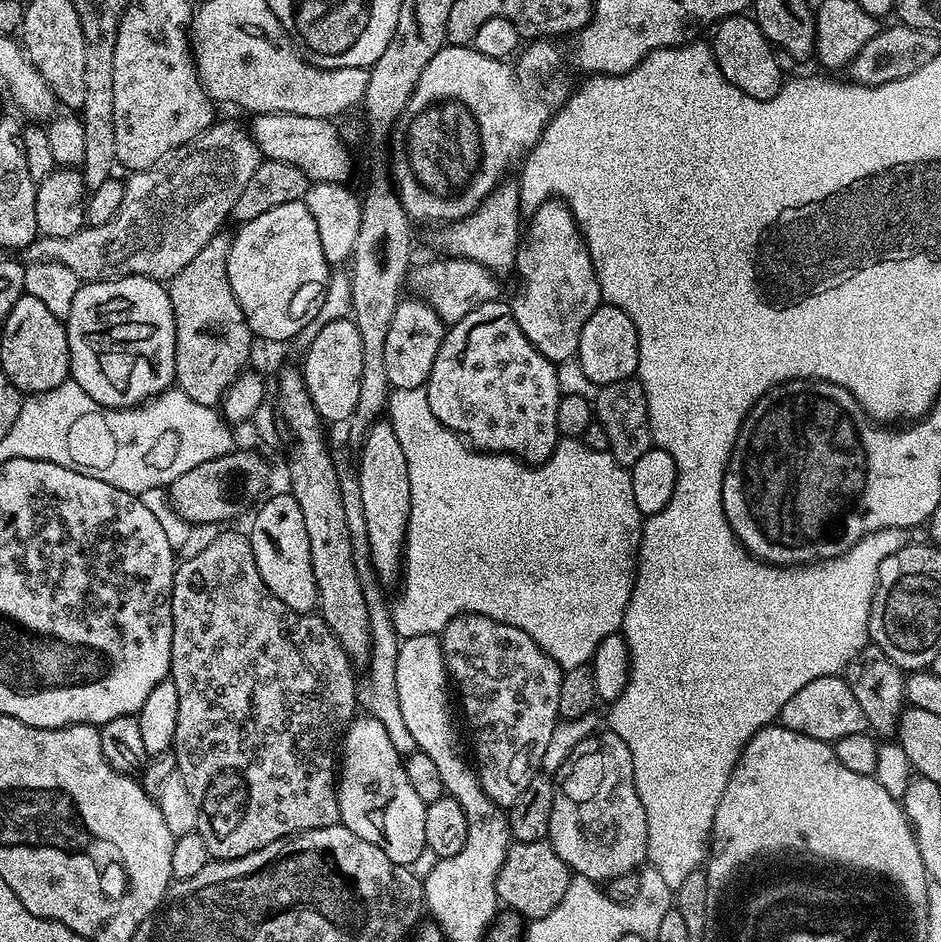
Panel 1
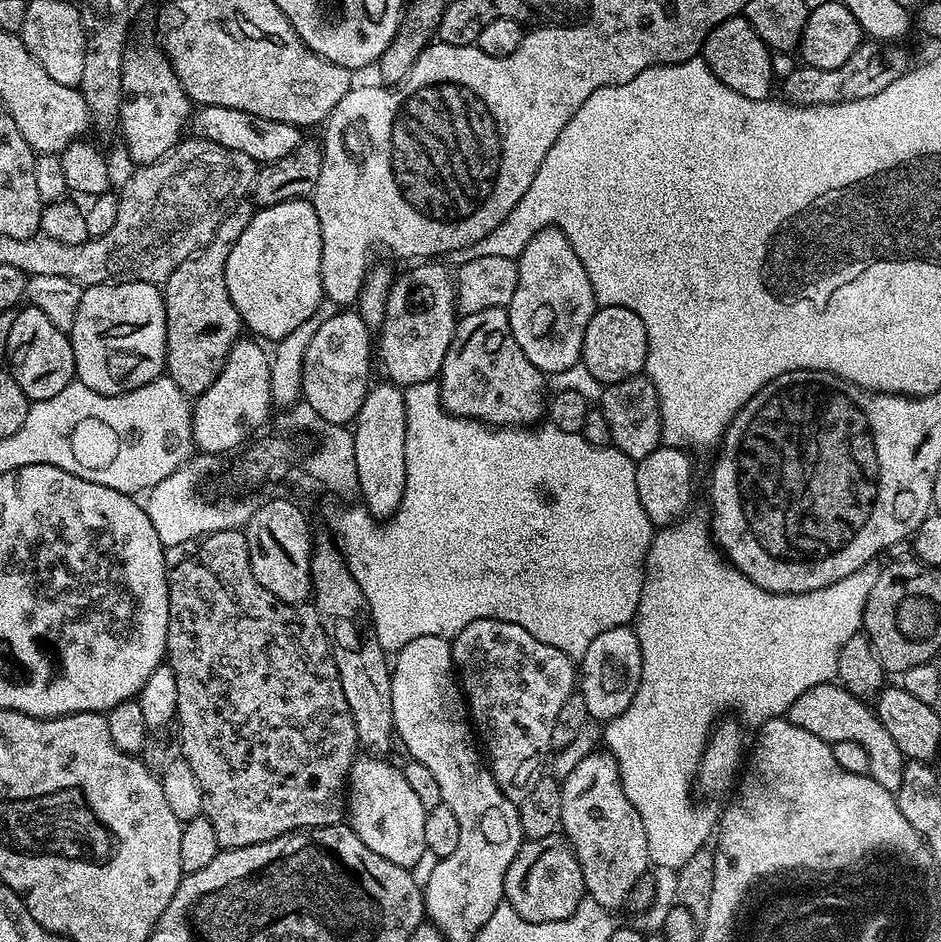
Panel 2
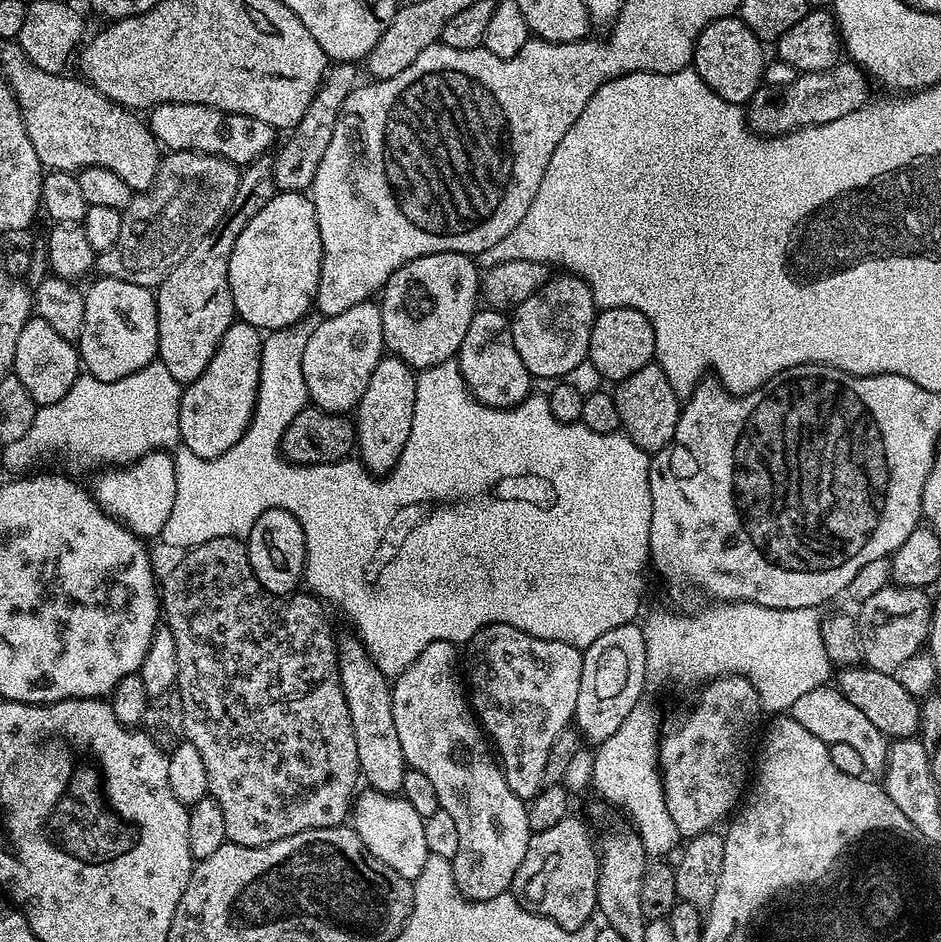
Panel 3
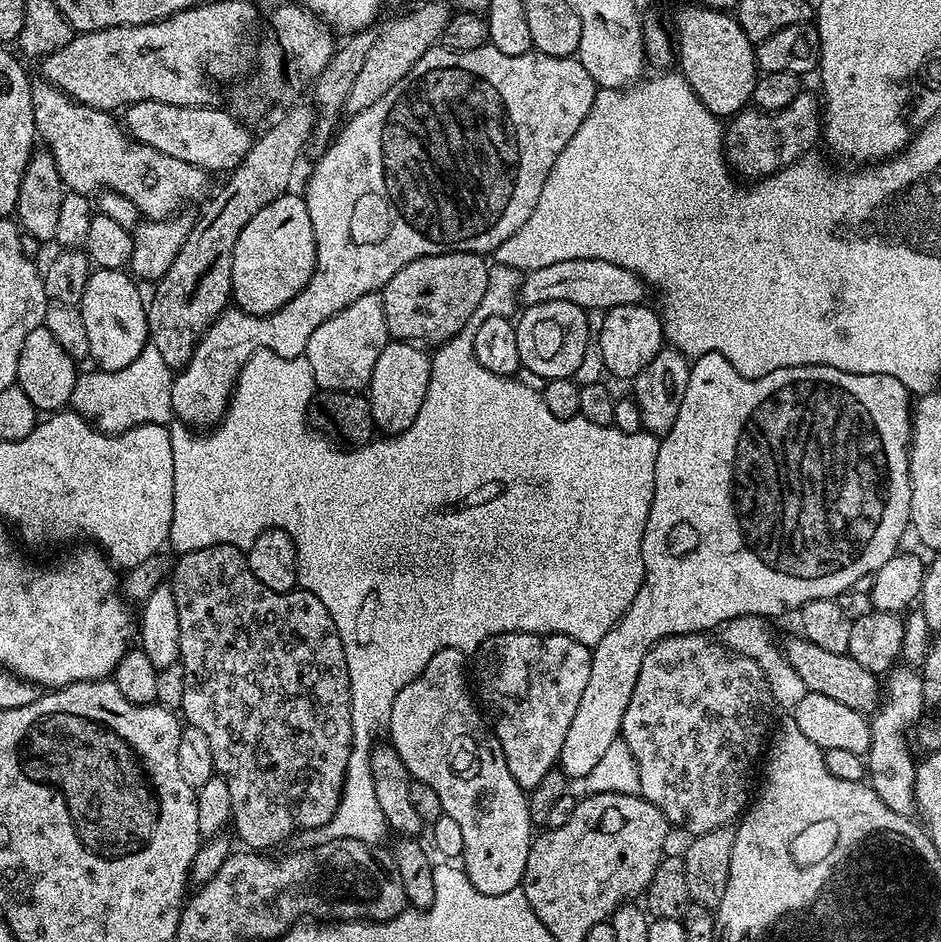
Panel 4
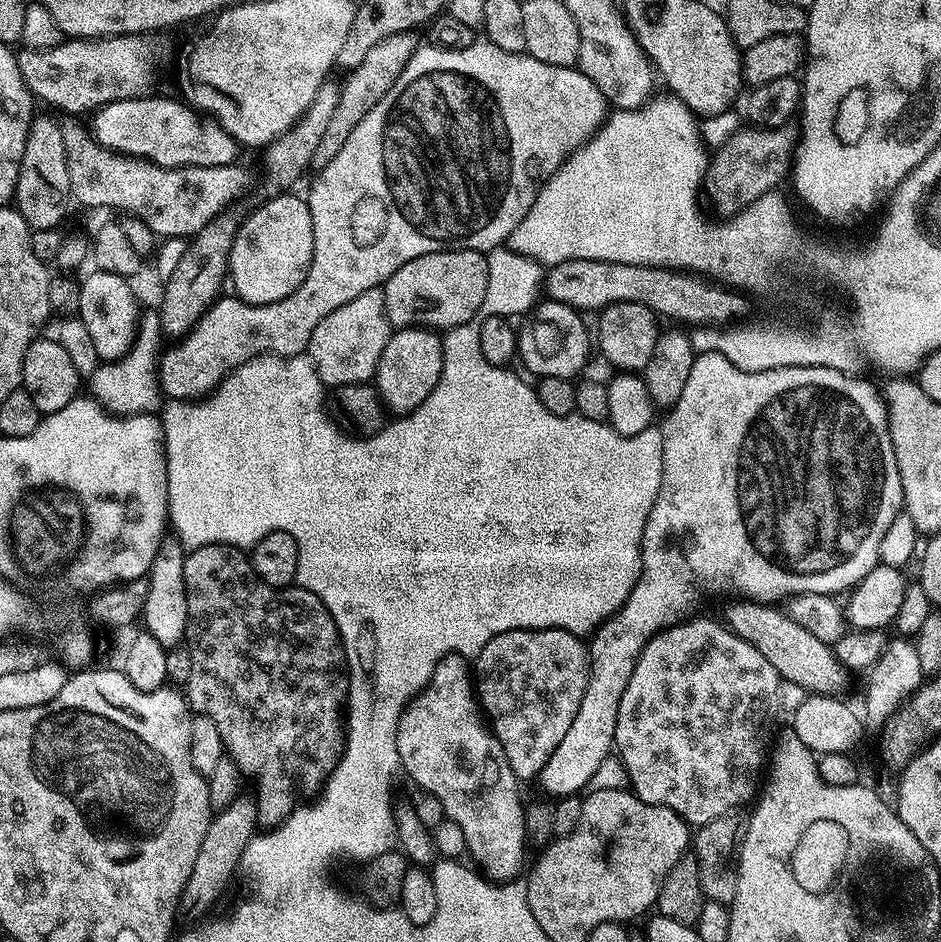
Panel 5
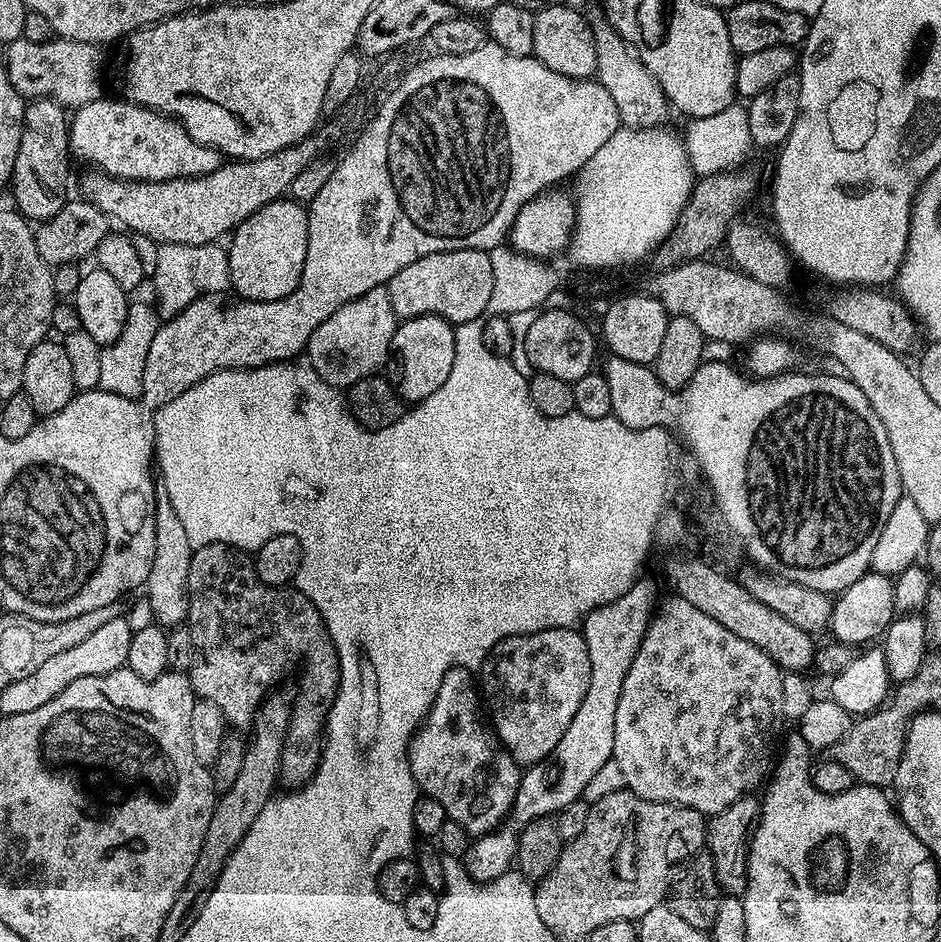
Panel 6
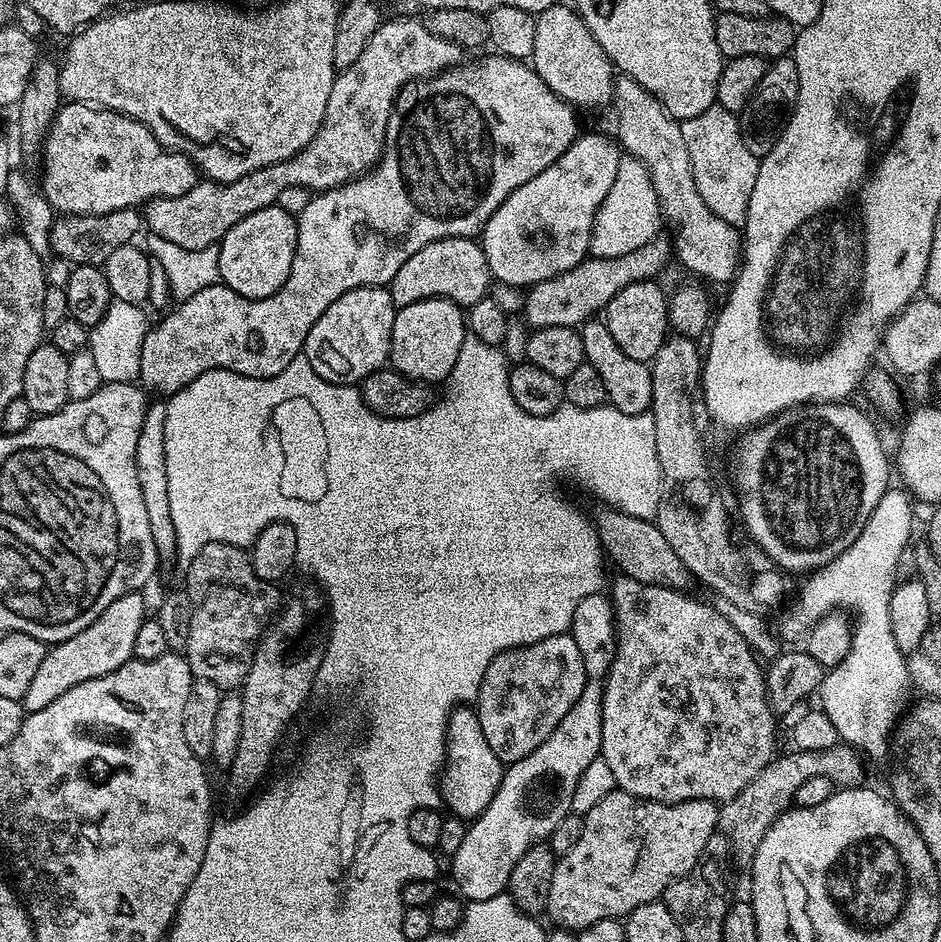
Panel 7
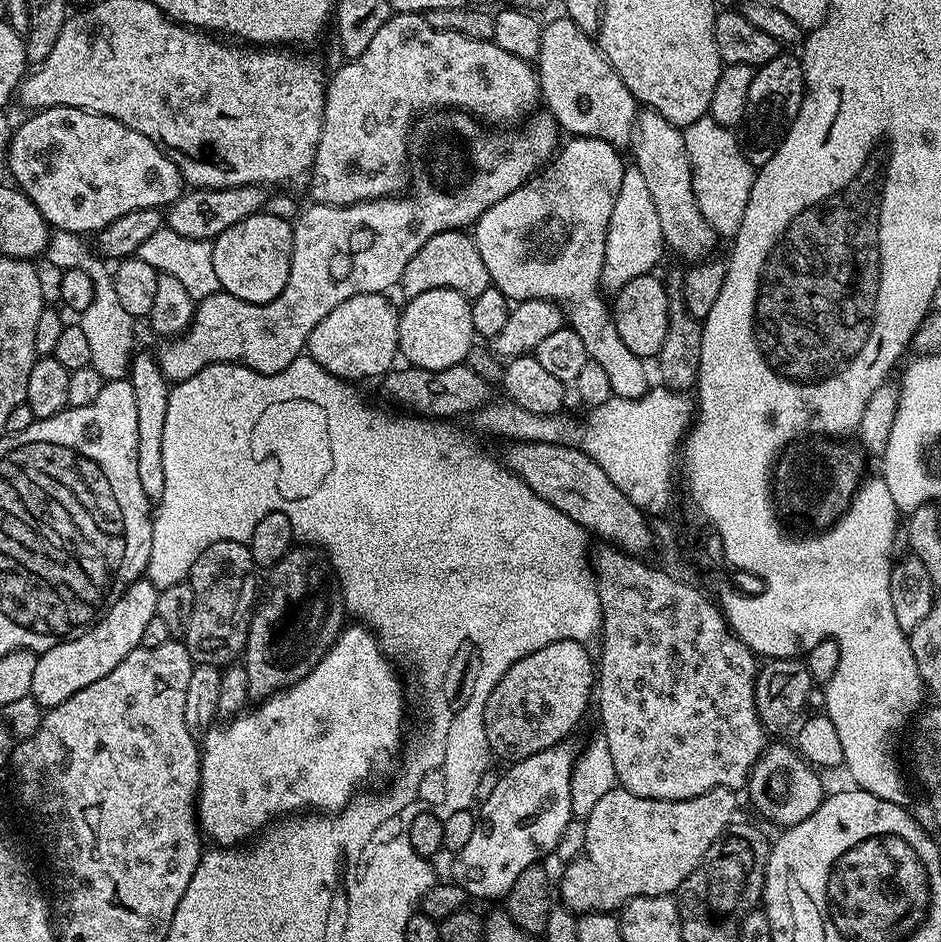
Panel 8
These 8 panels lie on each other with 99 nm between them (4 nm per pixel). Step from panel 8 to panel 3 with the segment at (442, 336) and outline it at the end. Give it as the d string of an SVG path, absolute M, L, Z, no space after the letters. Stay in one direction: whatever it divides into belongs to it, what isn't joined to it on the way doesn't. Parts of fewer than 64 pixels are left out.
M391 354L385 355L384 359L378 362L378 366L374 366L374 374L370 374L366 394L362 394L360 405L354 410L358 459L374 476L387 476L398 462L398 458L402 458L402 450L406 450L406 438L410 438L410 426L414 422L416 378L417 373L406 362Z

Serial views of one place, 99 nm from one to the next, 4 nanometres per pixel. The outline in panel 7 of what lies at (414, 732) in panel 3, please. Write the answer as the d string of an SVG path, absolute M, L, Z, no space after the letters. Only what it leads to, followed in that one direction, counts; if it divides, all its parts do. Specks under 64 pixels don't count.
M468 706L453 708L448 715L446 759L438 776L443 807L447 810L449 808L453 817L465 822L475 820L490 806L491 799L502 782L505 769L494 750L490 750L490 742L486 742L486 734L482 734L482 726L475 711Z

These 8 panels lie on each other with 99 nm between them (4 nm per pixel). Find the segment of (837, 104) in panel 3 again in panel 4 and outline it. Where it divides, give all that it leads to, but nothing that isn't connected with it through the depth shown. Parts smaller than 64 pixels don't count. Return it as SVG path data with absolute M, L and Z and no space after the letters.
M802 90L790 106L777 112L761 112L755 106L743 108L727 121L724 130L724 155L737 177L763 178L807 157L822 136L822 100L815 91Z

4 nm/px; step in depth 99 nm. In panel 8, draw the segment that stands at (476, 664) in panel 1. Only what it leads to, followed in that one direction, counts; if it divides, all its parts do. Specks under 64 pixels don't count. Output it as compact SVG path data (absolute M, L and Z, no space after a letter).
M563 640L562 642L550 642L550 646L542 646L542 650L534 650L534 654L526 654L526 658L522 658L518 662L514 662L514 666L510 666L510 670L506 670L506 674L498 682L498 686L494 686L494 690L490 694L490 698L485 700L485 728L486 737L489 738L489 746L497 757L500 756L506 762L515 762L530 758L530 754L538 754L542 750L546 750L550 746L559 744L569 739L568 735L576 728L576 723L584 716L584 711L588 708L588 699L594 696L594 660L588 657L588 652L583 643L579 640Z

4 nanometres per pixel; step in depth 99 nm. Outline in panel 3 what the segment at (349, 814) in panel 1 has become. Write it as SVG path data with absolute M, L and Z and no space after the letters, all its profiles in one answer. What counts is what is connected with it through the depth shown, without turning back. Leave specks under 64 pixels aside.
M371 790L361 791L355 797L350 824L362 838L366 850L370 850L374 858L382 858L382 862L386 862L390 870L398 870L402 878L411 881L422 874L429 858L424 817L420 816L418 810L414 810L414 806L410 806L410 802L406 802L403 796Z

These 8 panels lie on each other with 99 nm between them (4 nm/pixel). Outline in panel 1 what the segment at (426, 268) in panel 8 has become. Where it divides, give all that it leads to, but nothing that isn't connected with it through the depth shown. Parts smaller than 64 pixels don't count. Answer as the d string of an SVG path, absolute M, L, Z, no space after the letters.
M419 298L401 299L394 310L394 318L390 318L390 331L386 333L386 378L392 388L410 390L424 388L430 378L430 370L434 370L434 358L438 358L438 350L444 341L446 325L438 318L438 314L424 300Z

